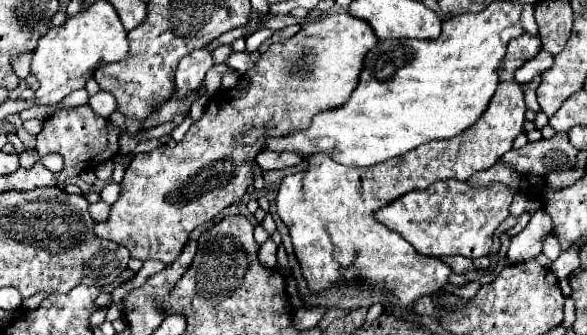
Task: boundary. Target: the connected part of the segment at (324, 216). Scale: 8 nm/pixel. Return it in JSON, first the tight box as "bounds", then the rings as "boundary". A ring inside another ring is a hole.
{"bounds":[277,33,541,319],"boundary":[[[523,33],[519,39],[513,39],[509,43],[507,55],[499,67],[499,87],[489,103],[489,109],[479,117],[479,121],[469,127],[465,133],[459,137],[453,137],[451,141],[431,141],[427,145],[421,145],[413,149],[411,153],[405,153],[403,157],[397,157],[387,163],[387,169],[383,165],[375,165],[371,169],[355,169],[355,167],[345,167],[335,163],[329,155],[317,153],[315,157],[307,159],[307,169],[299,171],[295,175],[287,175],[281,181],[281,187],[277,191],[277,213],[283,219],[283,223],[289,227],[291,243],[295,257],[301,265],[301,273],[311,289],[311,293],[321,293],[325,289],[331,289],[339,281],[351,281],[361,289],[381,289],[391,293],[391,301],[383,303],[385,313],[393,315],[395,319],[405,319],[407,315],[415,315],[415,303],[425,297],[441,291],[449,283],[451,269],[441,261],[433,257],[421,257],[411,249],[411,245],[399,235],[381,225],[375,219],[375,211],[379,207],[389,205],[391,201],[399,199],[401,195],[417,189],[427,189],[435,181],[447,181],[447,179],[457,179],[457,181],[467,181],[473,173],[485,171],[493,167],[511,147],[513,141],[519,133],[523,133],[523,123],[525,123],[525,99],[523,99],[523,89],[521,85],[513,79],[513,73],[529,59],[533,59],[541,51],[541,39],[533,37],[529,33]]]}

